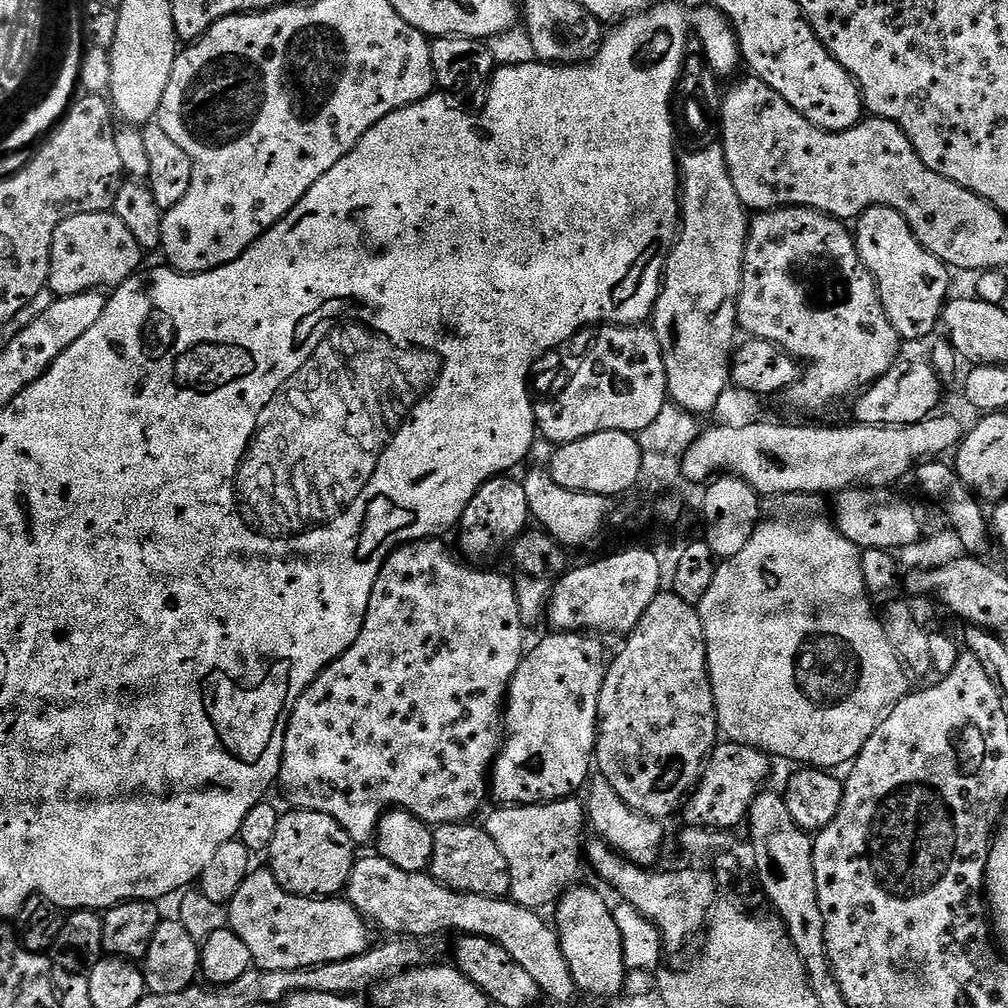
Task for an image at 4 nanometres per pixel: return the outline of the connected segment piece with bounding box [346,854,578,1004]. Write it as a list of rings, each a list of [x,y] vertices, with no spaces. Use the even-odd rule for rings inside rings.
[[[378,854],[372,856],[361,855],[352,865],[352,873],[348,879],[346,889],[346,899],[360,911],[365,920],[376,924],[384,934],[399,934],[404,938],[425,938],[424,936],[436,936],[439,932],[456,932],[466,936],[481,936],[487,940],[495,940],[534,978],[534,982],[540,987],[541,997],[546,1001],[553,1000],[556,1004],[568,1004],[572,1000],[572,995],[577,995],[578,989],[570,970],[566,966],[566,958],[562,954],[559,935],[551,923],[548,924],[540,917],[539,911],[523,908],[520,904],[515,904],[510,898],[497,898],[495,896],[479,896],[469,892],[455,892],[445,884],[439,884],[433,880],[431,875],[424,872],[407,872],[398,870],[394,862],[386,862]]]

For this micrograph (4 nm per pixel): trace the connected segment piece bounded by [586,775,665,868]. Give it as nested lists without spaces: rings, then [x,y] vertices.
[[[597,775],[595,779],[587,785],[588,800],[586,799],[586,820],[597,832],[599,839],[607,844],[609,848],[623,854],[633,864],[639,864],[641,868],[652,868],[655,860],[659,858],[660,843],[664,840],[664,824],[661,821],[653,820],[650,816],[643,816],[640,812],[635,812],[606,782],[606,778]]]

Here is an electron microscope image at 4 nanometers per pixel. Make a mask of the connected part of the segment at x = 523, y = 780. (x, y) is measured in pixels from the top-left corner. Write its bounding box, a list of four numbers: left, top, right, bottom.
[490,630,606,806]

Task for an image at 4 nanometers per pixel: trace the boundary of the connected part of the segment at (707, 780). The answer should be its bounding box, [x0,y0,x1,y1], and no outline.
[682,742,769,830]

